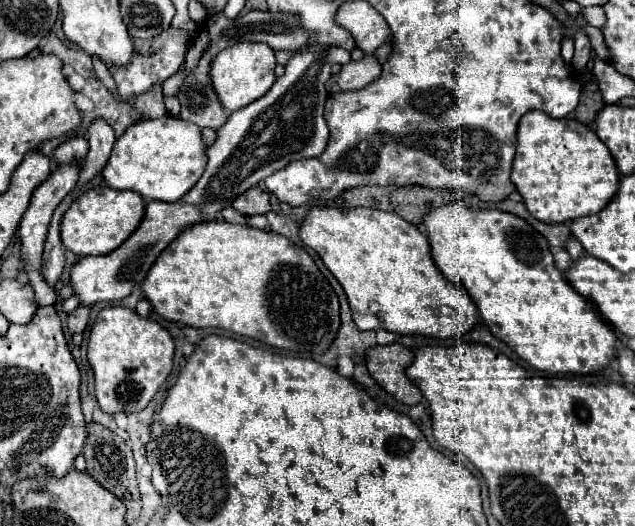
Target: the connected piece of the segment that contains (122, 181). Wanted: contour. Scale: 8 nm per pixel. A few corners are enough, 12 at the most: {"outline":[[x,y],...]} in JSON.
{"outline":[[142,119],[102,169],[110,189],[178,201],[206,165],[200,129]]}

